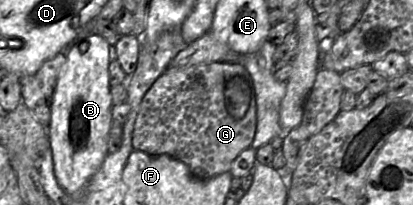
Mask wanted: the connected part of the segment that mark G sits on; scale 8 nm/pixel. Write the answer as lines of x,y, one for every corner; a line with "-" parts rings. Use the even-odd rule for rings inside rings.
209,62
168,67
144,95
134,123
132,146
149,155
169,155
183,162
199,179
228,172
234,159
251,147
257,128
255,87
241,63

